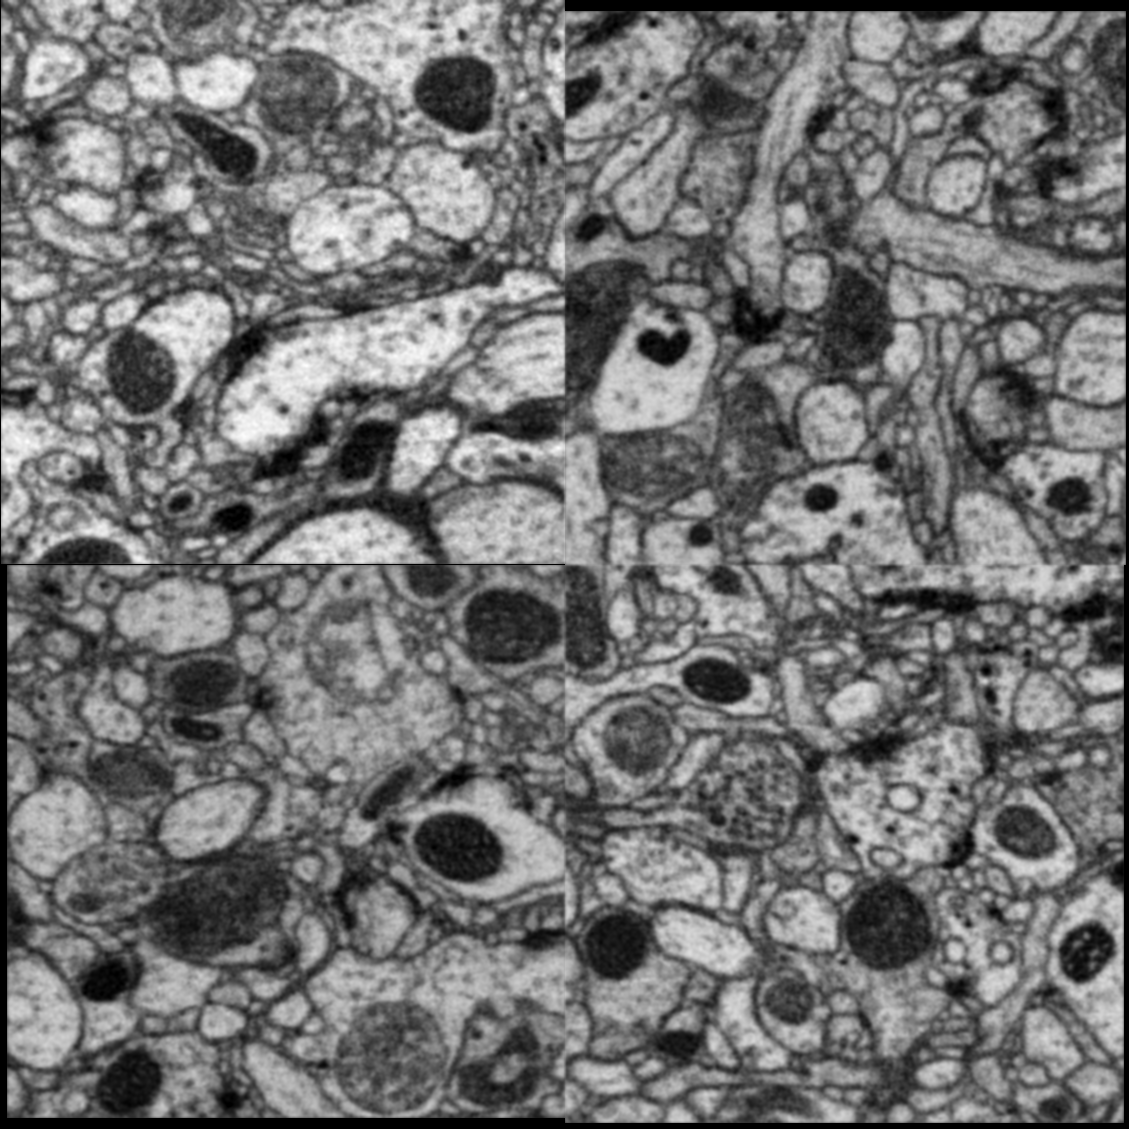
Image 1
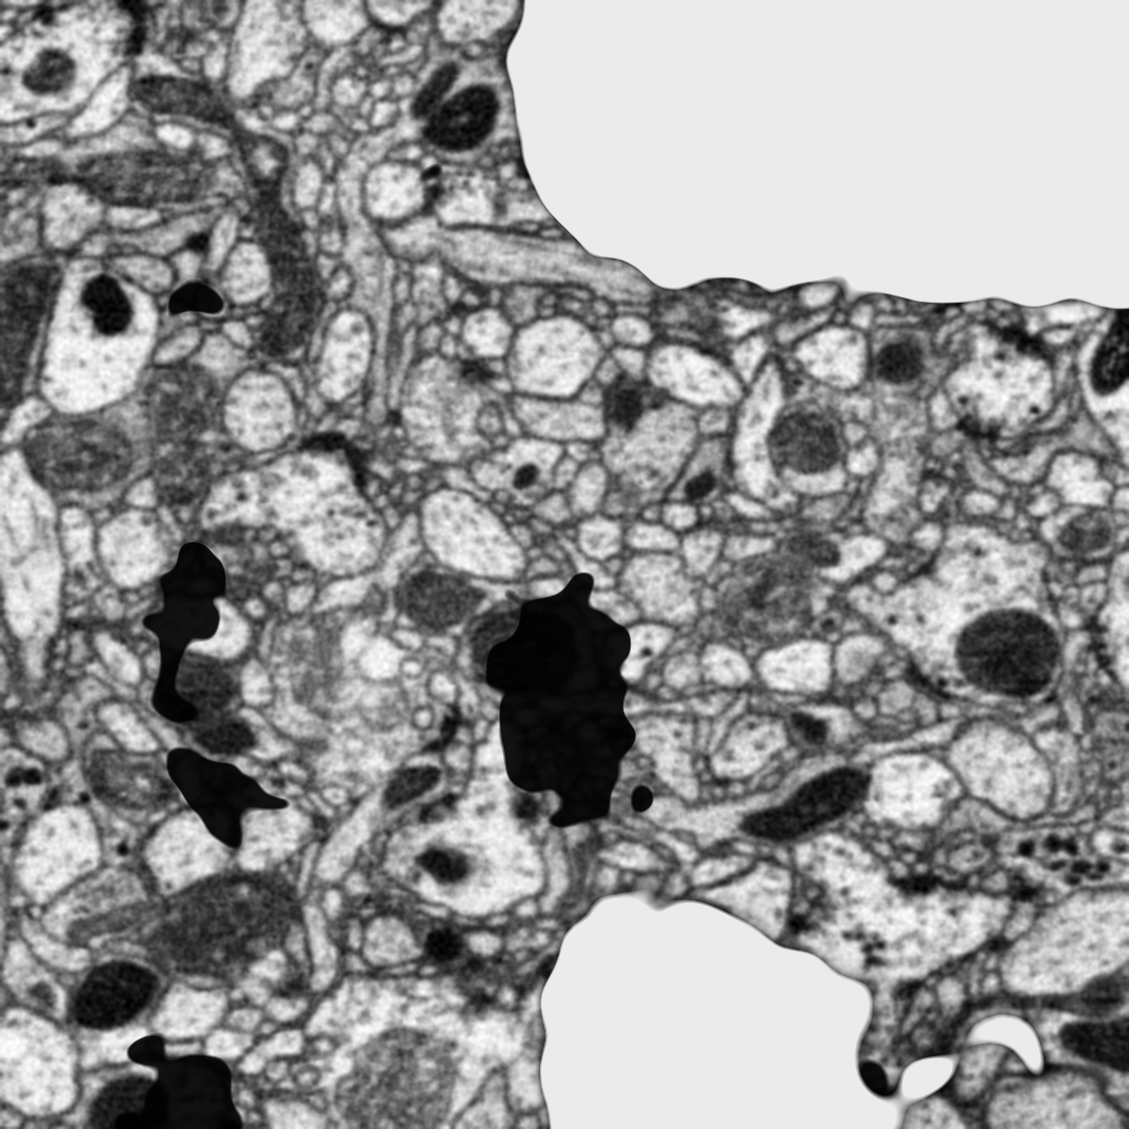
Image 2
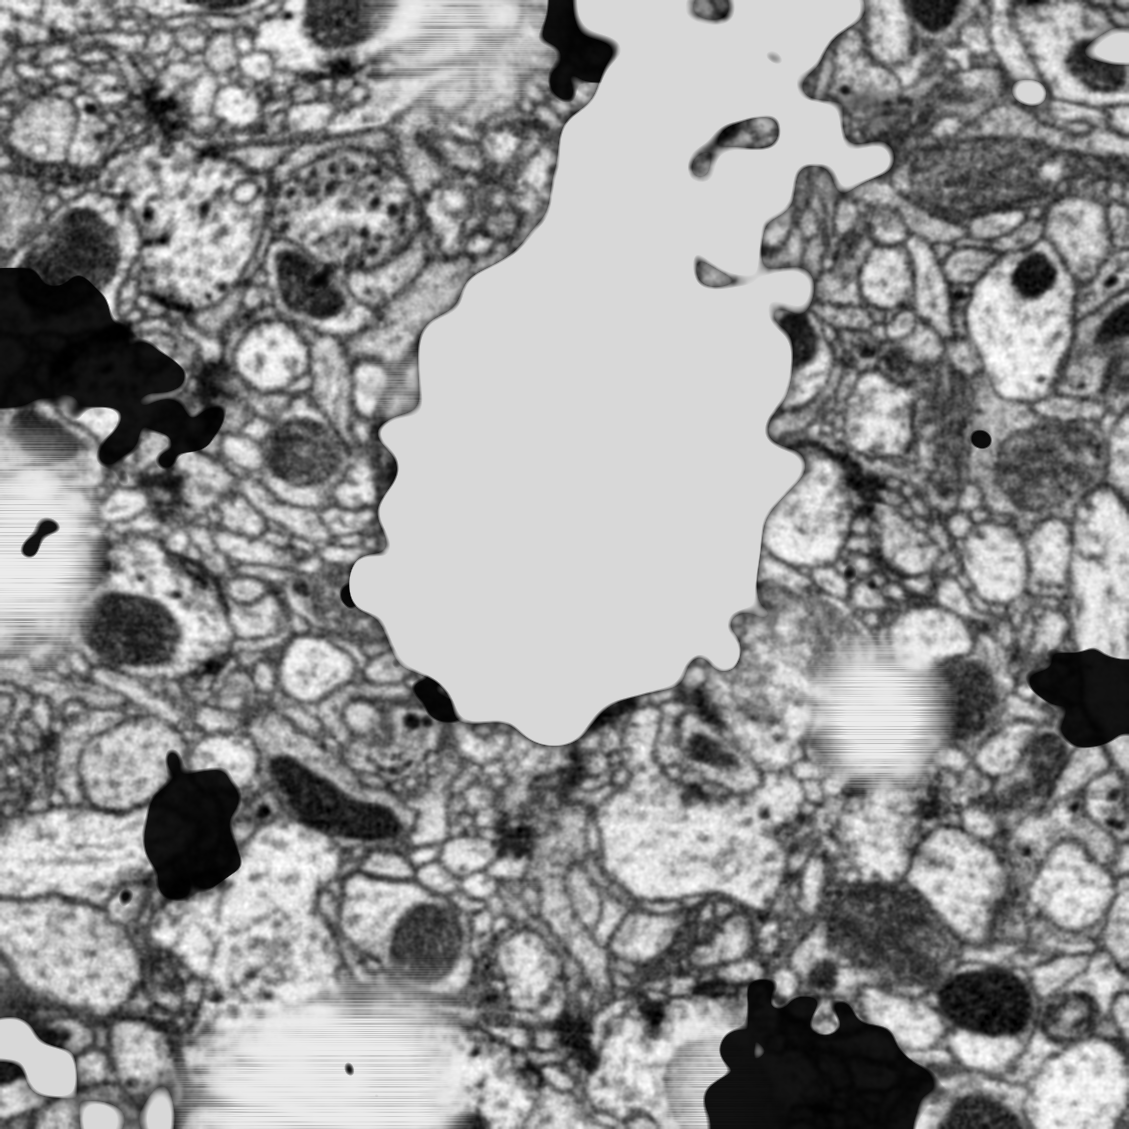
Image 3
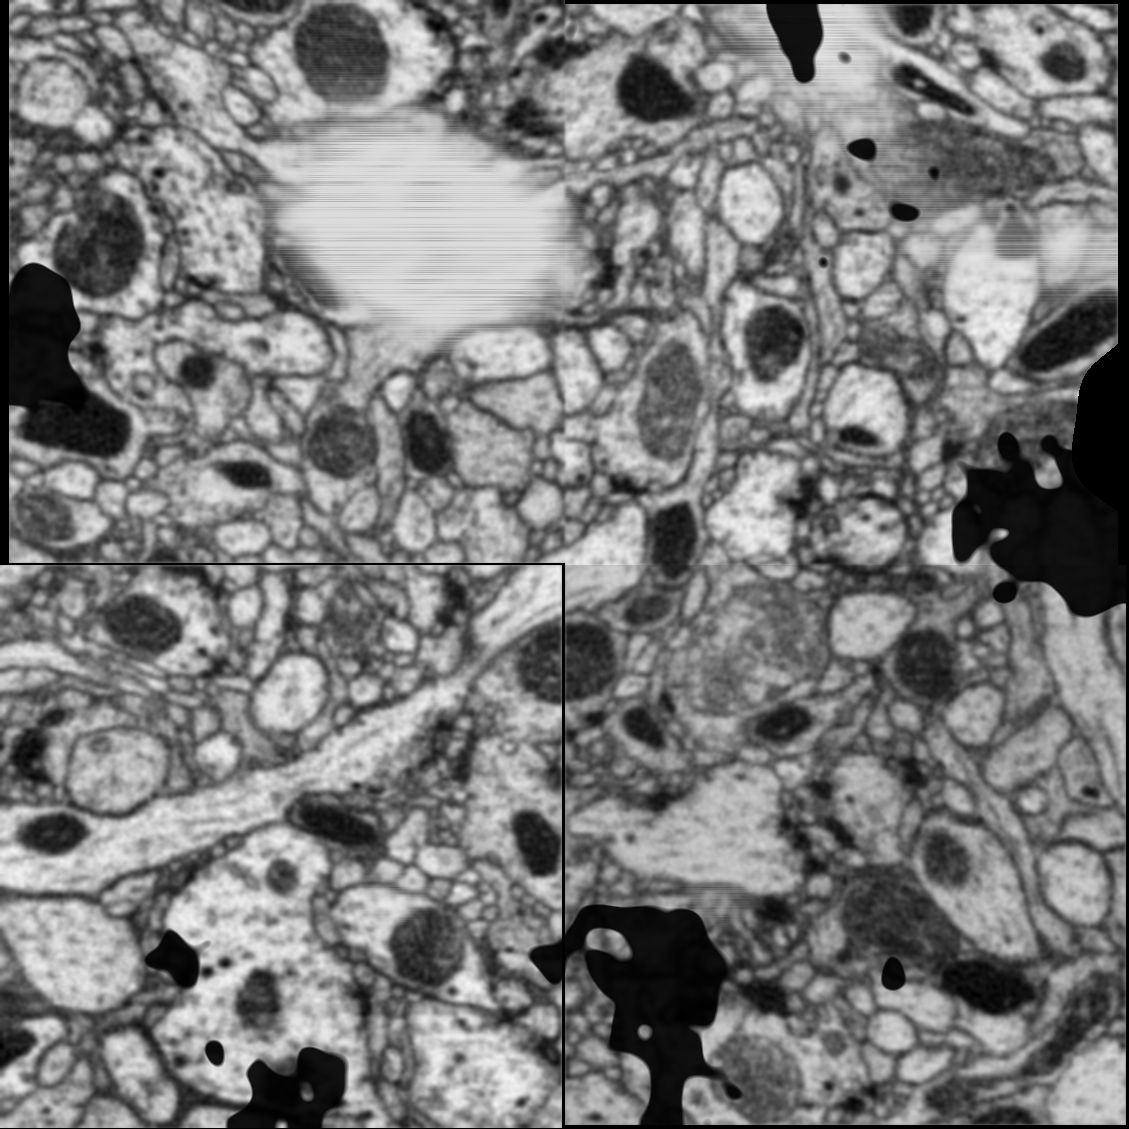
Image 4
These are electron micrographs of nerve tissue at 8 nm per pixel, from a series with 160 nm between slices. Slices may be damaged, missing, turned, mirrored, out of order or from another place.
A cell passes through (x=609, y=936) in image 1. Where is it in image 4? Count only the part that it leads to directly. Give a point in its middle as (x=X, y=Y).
(x=483, y=450)

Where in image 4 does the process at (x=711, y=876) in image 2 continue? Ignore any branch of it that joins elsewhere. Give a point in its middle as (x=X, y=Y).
(x=348, y=872)

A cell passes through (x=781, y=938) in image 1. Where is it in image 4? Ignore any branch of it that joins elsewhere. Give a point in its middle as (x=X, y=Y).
(x=289, y=343)

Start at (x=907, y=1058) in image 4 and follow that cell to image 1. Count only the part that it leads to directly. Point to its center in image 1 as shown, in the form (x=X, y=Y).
(x=291, y=1012)

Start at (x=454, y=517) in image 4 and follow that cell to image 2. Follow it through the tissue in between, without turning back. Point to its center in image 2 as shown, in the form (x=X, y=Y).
(x=600, y=538)

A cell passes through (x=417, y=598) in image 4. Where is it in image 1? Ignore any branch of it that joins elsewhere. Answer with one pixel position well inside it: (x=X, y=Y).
(x=69, y=2)

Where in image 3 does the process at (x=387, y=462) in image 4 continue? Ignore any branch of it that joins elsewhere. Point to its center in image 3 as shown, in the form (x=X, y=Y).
(x=330, y=388)

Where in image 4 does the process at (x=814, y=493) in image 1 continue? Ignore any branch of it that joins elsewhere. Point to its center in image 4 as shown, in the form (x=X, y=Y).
(x=755, y=518)

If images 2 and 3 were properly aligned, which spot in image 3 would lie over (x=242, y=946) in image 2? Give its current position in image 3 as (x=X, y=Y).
(x=875, y=955)

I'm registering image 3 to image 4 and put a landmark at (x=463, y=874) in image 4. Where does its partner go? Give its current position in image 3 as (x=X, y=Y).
(x=474, y=869)

